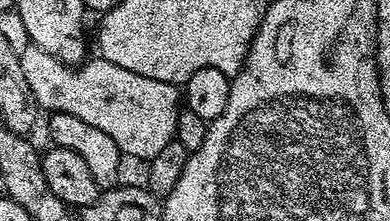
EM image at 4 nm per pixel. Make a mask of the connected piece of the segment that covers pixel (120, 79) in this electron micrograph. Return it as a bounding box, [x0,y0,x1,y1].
[18,43,180,163]

